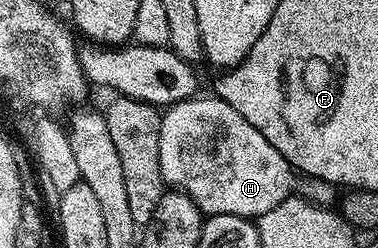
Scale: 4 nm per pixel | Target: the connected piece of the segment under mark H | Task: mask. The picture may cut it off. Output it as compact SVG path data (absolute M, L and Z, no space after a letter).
M216 95L189 97L177 105L168 106L161 113L159 171L162 182L170 190L187 194L205 215L222 213L258 219L294 194L324 207L332 206L339 197L338 186L326 181L301 179L297 185L297 170L279 155L279 151L275 151L275 147L271 147L271 143L267 143L267 139L263 139L263 135L259 135L259 131L255 131L255 127L251 127L251 123L247 123L247 119L243 119L243 115L239 115L239 111L235 111L235 107Z

